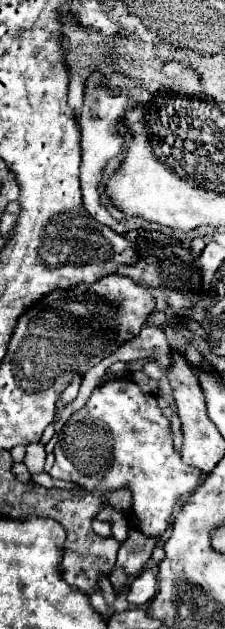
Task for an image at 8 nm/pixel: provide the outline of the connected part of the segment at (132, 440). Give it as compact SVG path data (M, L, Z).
M108 381L94 389L90 395L86 407L76 411L58 433L58 443L54 447L56 463L50 471L54 479L72 481L80 487L86 487L88 491L112 491L120 487L128 487L132 483L130 491L134 497L132 515L138 517L140 531L146 535L164 535L168 521L172 519L176 507L198 487L200 483L200 471L196 467L186 465L180 459L180 453L174 449L172 433L170 433L170 421L162 415L162 409L158 407L158 401L154 395L144 395L140 387L134 381Z

